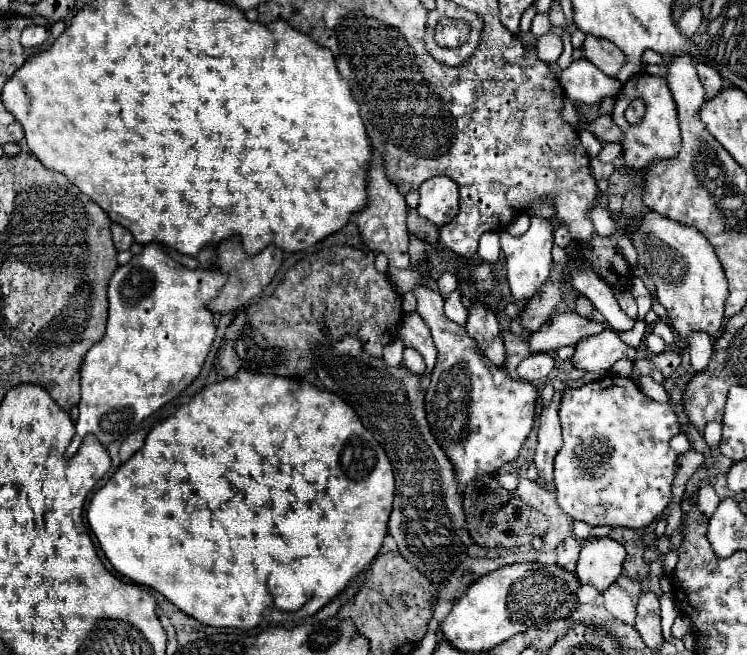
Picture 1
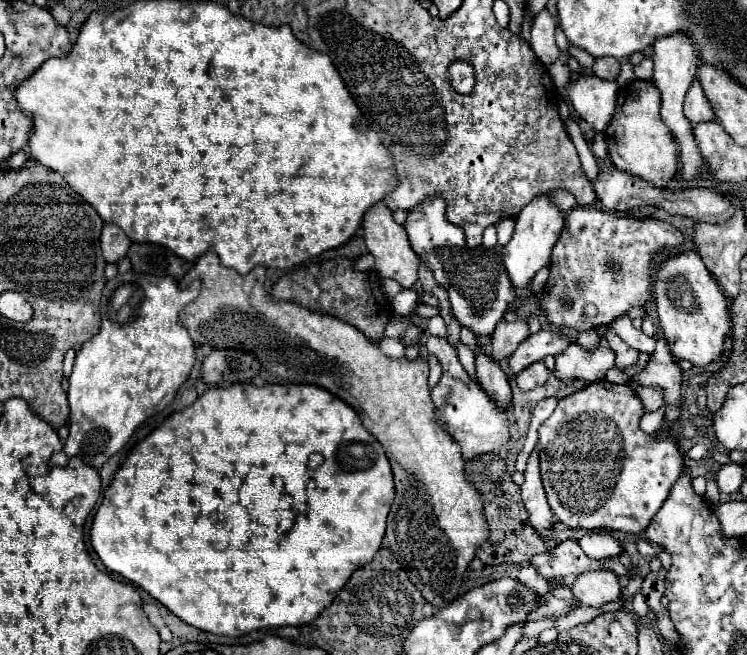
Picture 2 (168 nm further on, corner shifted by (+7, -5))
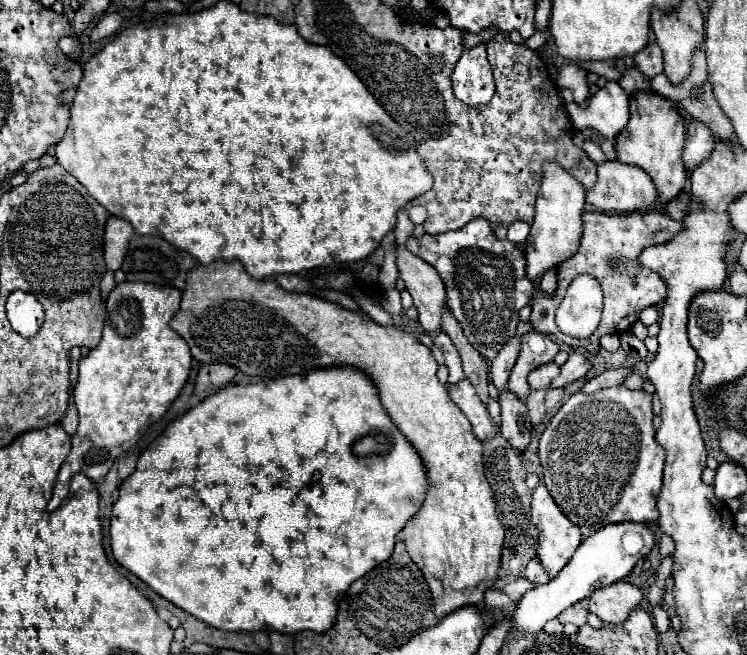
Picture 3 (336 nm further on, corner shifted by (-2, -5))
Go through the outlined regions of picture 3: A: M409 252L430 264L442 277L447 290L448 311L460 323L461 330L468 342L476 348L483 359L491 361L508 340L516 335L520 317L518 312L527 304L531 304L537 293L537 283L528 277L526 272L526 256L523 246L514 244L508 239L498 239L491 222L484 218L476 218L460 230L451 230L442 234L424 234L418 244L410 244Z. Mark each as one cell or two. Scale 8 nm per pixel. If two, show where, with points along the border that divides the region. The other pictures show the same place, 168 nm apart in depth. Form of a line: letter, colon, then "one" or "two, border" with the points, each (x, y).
A: one

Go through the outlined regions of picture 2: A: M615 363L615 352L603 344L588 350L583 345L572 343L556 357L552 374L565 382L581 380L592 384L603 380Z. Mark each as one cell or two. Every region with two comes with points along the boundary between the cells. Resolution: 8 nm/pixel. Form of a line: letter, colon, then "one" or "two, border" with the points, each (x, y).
A: one

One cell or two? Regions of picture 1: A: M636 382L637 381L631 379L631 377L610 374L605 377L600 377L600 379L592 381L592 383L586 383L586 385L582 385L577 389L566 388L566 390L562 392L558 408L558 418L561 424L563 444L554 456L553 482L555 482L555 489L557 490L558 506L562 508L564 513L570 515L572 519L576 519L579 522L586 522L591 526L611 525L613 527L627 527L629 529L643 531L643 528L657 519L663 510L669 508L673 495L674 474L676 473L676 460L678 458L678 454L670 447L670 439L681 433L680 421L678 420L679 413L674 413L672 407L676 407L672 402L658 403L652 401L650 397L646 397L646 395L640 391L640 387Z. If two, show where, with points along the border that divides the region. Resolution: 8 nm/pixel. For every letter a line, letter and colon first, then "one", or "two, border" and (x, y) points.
A: one

